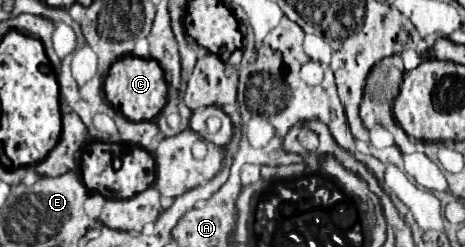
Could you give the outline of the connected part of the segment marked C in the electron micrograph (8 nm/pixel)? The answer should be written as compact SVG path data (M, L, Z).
M123 56L107 72L105 96L113 104L113 108L121 110L121 114L129 120L133 120L133 122L153 120L165 106L165 98L167 98L167 84L163 80L163 70L151 58Z

